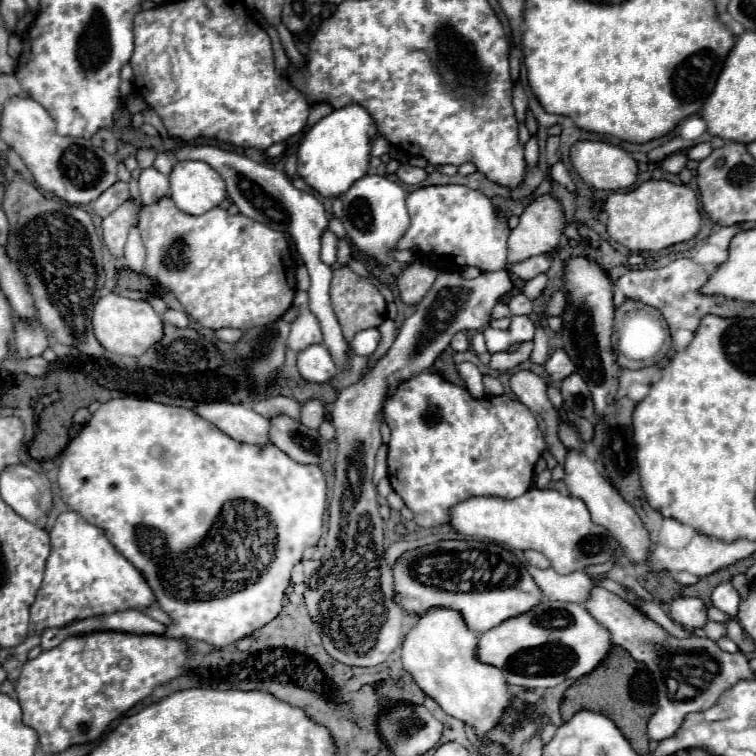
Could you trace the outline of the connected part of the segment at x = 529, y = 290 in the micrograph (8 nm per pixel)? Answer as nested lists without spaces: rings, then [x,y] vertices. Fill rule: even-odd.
[[[541,274],[541,276],[537,276],[537,278],[533,278],[533,280],[529,280],[525,286],[523,286],[523,294],[527,296],[527,298],[537,298],[537,296],[541,296],[541,292],[543,292],[543,288],[547,286],[547,276],[545,274]]]

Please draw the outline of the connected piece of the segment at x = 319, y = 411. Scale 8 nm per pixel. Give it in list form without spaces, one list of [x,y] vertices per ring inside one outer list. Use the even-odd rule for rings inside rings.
[[[309,400],[301,406],[301,422],[309,428],[317,428],[325,420],[325,408],[319,400]]]

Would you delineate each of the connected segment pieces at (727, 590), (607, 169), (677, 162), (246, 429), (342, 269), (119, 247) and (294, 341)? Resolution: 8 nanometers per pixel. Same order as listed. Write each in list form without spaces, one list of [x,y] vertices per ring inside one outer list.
[[[721,582],[715,590],[713,590],[713,606],[717,606],[721,612],[729,614],[731,618],[737,616],[737,610],[739,610],[739,592],[735,590],[735,586],[731,582]]]
[[[579,140],[571,148],[571,164],[581,180],[599,190],[629,188],[637,180],[637,162],[619,146]]]
[[[671,154],[671,156],[667,156],[667,158],[661,160],[663,170],[667,170],[667,172],[671,172],[671,174],[679,174],[679,170],[681,170],[685,164],[687,164],[687,156],[685,156],[685,154]]]
[[[209,402],[193,408],[203,420],[217,426],[221,432],[229,434],[237,442],[247,444],[269,444],[269,420],[257,414],[247,404],[231,404],[231,402]]]
[[[337,266],[333,270],[331,304],[335,308],[335,314],[339,318],[339,324],[343,328],[343,336],[347,338],[347,342],[351,342],[351,338],[355,336],[355,332],[359,332],[363,328],[379,326],[385,320],[385,298],[369,282],[369,278],[357,276],[349,266]]]
[[[131,200],[121,204],[115,212],[111,212],[107,218],[103,218],[103,242],[109,248],[109,252],[117,258],[123,256],[123,246],[129,234],[129,228],[137,222],[135,208]]]
[[[297,292],[295,294],[295,306],[299,306],[301,314],[297,316],[297,320],[291,324],[291,334],[289,334],[289,340],[287,340],[287,346],[295,352],[299,350],[305,350],[307,346],[311,344],[321,344],[323,342],[323,336],[321,336],[321,328],[319,328],[319,322],[317,318],[311,314],[309,310],[309,304],[307,304],[307,292]]]

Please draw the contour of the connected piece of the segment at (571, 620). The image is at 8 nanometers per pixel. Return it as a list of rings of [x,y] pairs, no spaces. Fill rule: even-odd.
[[[543,600],[537,608],[487,630],[479,638],[479,660],[503,670],[509,684],[521,688],[551,688],[569,678],[591,674],[611,654],[613,642],[583,604]]]

